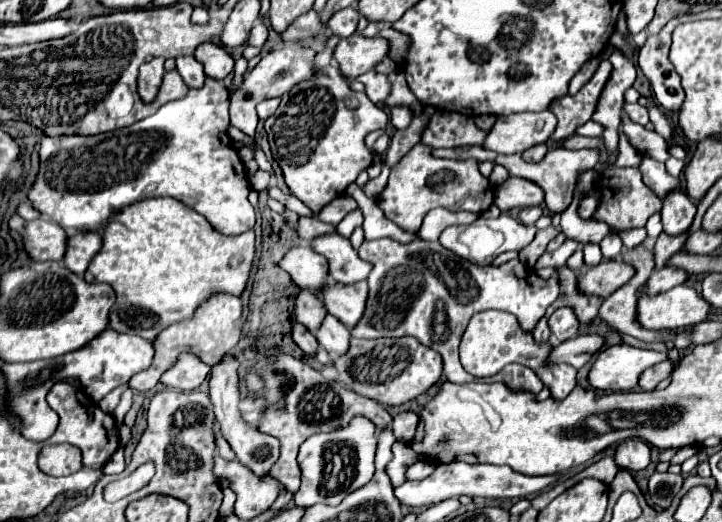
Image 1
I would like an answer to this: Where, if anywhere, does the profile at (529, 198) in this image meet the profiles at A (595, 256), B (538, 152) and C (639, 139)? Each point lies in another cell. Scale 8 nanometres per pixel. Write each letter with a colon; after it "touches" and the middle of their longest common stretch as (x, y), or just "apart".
A: apart
B: apart
C: apart

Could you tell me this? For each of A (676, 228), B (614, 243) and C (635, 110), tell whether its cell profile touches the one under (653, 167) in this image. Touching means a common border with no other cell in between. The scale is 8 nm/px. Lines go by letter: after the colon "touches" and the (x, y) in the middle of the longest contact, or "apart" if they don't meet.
A: touches (670, 193)
B: apart
C: apart

